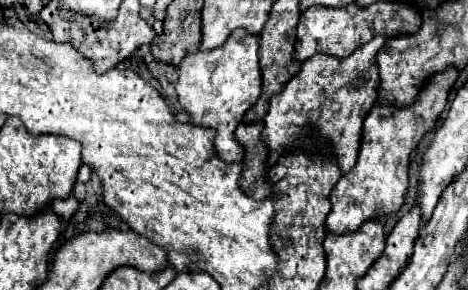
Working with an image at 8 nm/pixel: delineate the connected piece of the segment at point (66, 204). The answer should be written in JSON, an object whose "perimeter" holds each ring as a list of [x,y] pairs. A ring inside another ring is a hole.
{"perimeter":[[[71,194],[71,196],[69,196],[69,198],[65,198],[65,200],[53,200],[53,202],[51,202],[51,206],[53,206],[53,210],[57,210],[57,214],[59,214],[59,216],[63,216],[65,220],[69,220],[69,218],[71,218],[71,214],[77,210],[79,200]]]}

